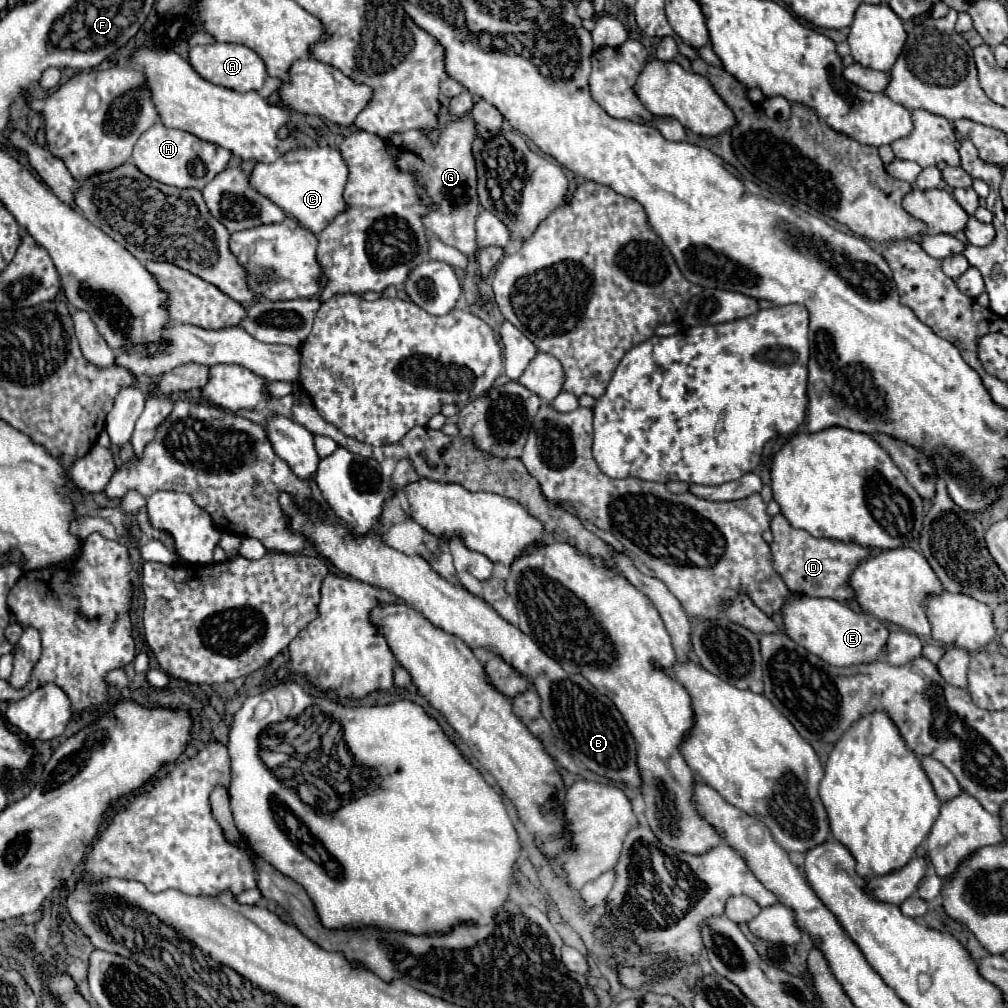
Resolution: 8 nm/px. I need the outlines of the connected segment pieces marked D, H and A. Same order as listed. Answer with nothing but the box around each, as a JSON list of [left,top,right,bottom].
[[771,513,871,601],[133,123,231,189],[189,43,267,91]]

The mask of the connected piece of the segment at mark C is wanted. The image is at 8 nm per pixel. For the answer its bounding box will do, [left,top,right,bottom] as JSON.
[249,147,347,233]

